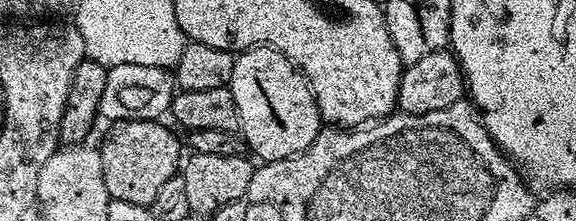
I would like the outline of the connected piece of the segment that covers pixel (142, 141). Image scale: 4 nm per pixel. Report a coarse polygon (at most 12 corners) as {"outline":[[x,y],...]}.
{"outline":[[120,121],[100,142],[115,202],[150,205],[182,149],[156,121]]}

